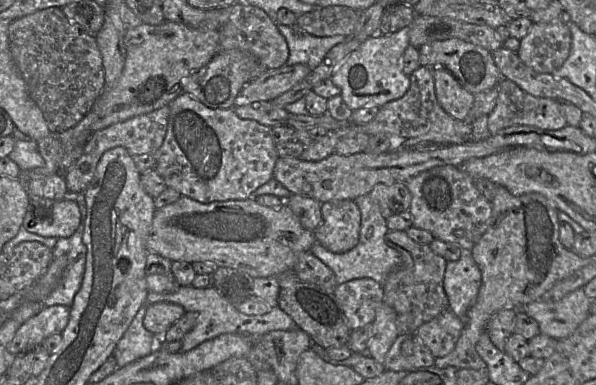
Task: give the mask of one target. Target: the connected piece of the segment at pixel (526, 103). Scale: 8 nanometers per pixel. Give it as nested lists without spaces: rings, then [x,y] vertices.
[[[501,79],[498,84],[497,104],[488,115],[490,134],[497,135],[503,129],[517,125],[527,125],[544,130],[559,130],[567,126],[567,121],[561,112],[561,103],[554,99],[535,97],[523,91],[509,79]]]

